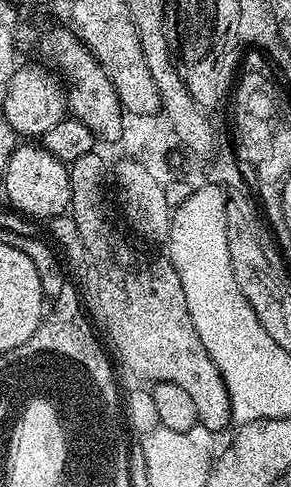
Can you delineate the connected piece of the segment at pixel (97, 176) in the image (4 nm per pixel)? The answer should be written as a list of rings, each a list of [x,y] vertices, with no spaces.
[[[91,150],[68,164],[71,214],[75,225],[79,225],[79,234],[83,236],[83,245],[87,245],[87,253],[91,253],[95,265],[99,265],[99,285],[91,290],[93,311],[97,314],[98,321],[105,326],[110,341],[117,346],[122,361],[135,374],[142,375],[153,383],[179,385],[190,394],[191,401],[195,401],[200,426],[220,433],[225,426],[230,426],[233,418],[229,390],[215,361],[211,361],[203,341],[199,341],[195,325],[191,325],[191,313],[187,313],[187,297],[183,297],[183,281],[179,281],[179,273],[168,257],[148,259],[143,252],[136,251],[119,232],[113,231],[109,211],[105,208],[105,163],[97,154],[96,150]]]

